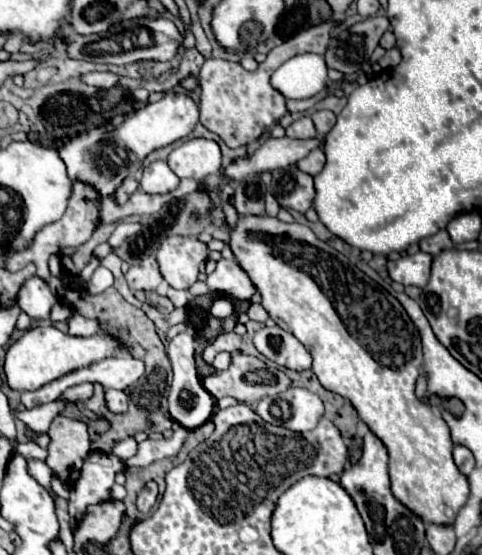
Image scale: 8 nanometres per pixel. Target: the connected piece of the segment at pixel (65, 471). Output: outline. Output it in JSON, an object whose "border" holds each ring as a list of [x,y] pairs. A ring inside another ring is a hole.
{"border":[[[56,416],[50,424],[48,434],[52,442],[48,446],[48,456],[44,462],[60,482],[72,486],[76,482],[76,470],[90,454],[86,424],[66,416]]]}

